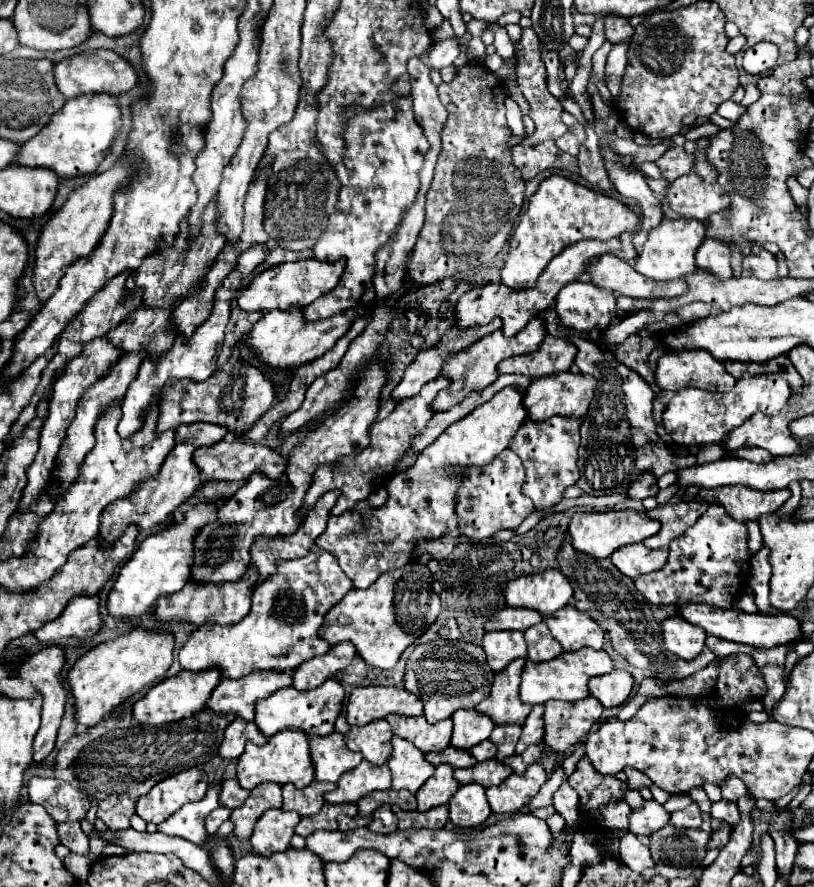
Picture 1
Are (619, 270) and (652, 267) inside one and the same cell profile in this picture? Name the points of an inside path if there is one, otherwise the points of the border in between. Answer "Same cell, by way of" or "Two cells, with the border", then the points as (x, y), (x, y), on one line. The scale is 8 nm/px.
Two cells, with the border (633, 265), (636, 272), (652, 280), (666, 281), (685, 277)

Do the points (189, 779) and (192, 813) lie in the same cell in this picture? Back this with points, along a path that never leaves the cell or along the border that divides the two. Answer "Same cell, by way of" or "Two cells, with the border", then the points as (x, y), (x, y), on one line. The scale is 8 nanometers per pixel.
Two cells, with the border (158, 825), (160, 825), (162, 822), (165, 822), (168, 818), (171, 818), (182, 806), (185, 806), (187, 803), (194, 803), (203, 800), (209, 788)

